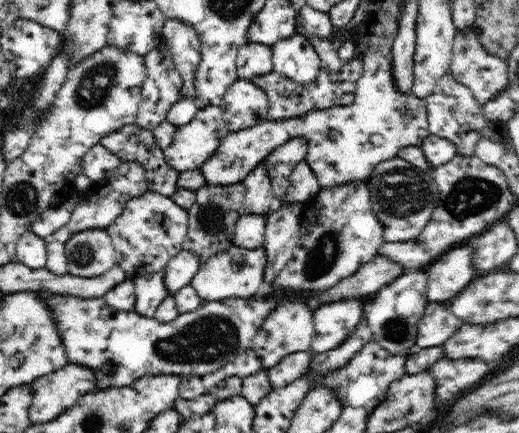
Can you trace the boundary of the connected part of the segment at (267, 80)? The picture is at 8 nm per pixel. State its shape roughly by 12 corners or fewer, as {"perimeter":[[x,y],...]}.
{"perimeter":[[359,57],[311,83],[272,71],[252,82],[269,97],[268,121],[341,106],[364,73]]}

